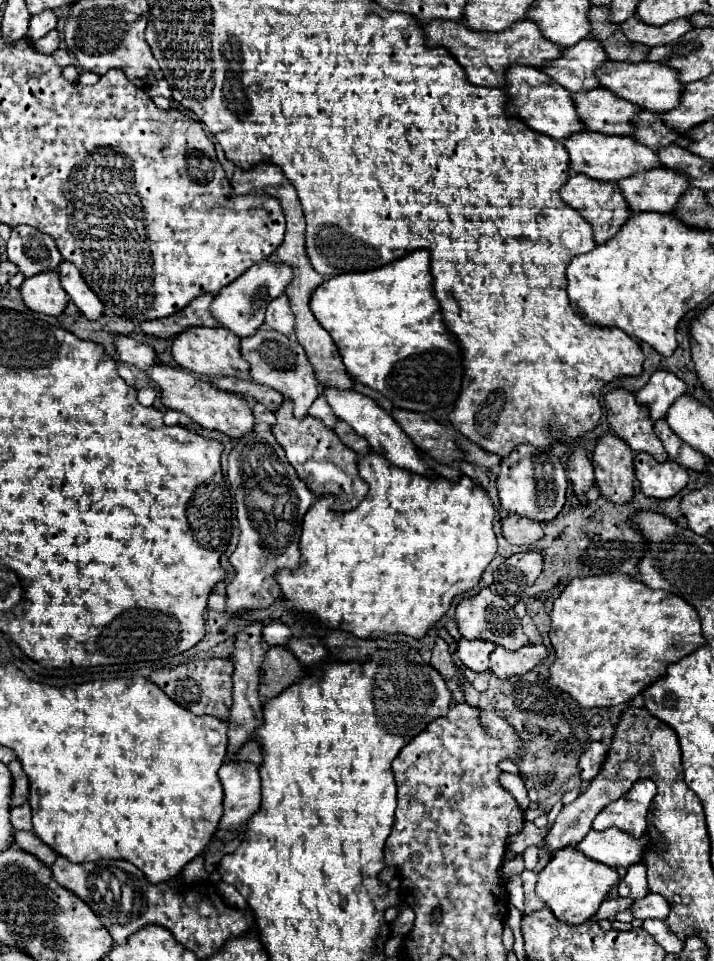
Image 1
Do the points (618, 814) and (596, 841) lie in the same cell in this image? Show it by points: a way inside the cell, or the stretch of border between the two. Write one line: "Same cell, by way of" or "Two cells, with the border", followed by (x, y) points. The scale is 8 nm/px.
Two cells, with the border (591, 829), (602, 831), (607, 830), (611, 827), (616, 827), (622, 830), (622, 832), (628, 833), (633, 837), (642, 837), (643, 835), (645, 835)

